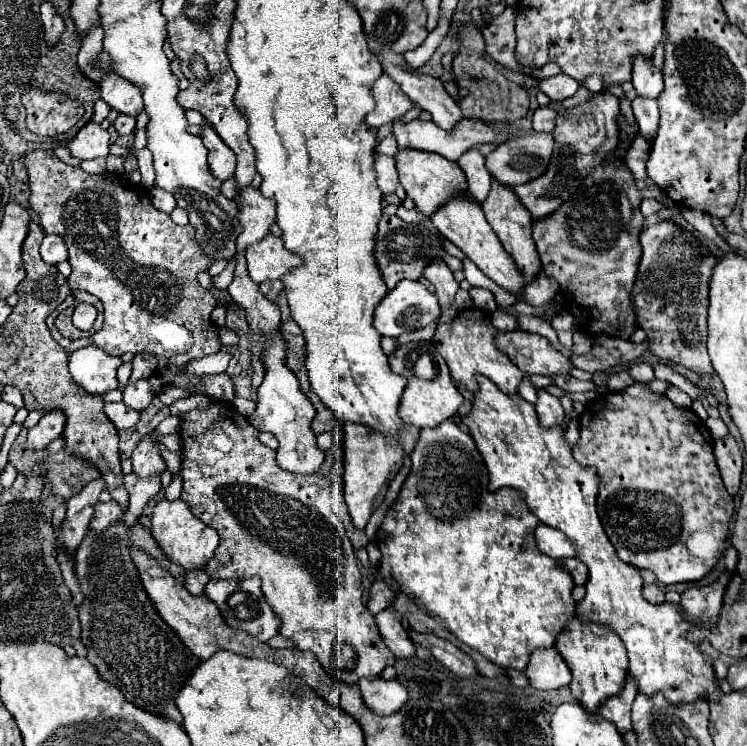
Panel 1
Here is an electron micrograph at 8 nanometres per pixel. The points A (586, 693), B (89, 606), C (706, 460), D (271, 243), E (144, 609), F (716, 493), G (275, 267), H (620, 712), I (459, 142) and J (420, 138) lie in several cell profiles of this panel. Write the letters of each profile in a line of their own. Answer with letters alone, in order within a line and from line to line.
A
B E
C F
D G
H
I J

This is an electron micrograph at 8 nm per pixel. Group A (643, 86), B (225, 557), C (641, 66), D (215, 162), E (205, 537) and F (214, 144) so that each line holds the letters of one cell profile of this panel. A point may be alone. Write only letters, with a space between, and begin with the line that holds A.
A C
B
D F
E

